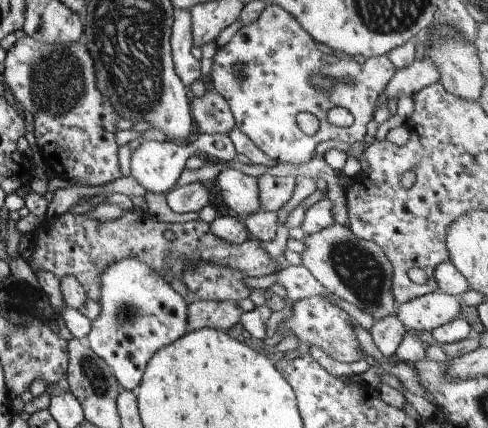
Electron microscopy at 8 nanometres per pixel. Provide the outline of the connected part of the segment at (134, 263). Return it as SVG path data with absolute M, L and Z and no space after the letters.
M122 258L109 263L102 270L100 287L96 301L100 305L100 314L91 320L91 330L85 341L110 366L121 388L136 391L154 352L189 331L189 301L182 298L154 268L138 258Z

